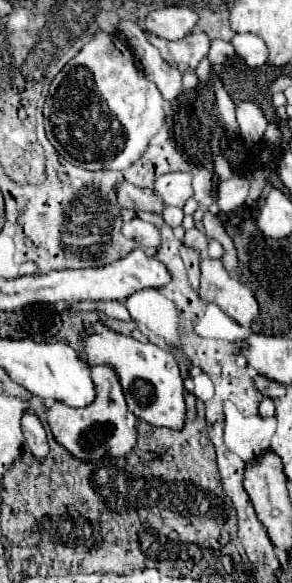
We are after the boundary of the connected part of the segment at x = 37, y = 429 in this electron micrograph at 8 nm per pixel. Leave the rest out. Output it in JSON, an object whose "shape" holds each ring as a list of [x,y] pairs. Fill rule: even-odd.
{"shape":[[[25,413],[25,417],[21,419],[23,425],[23,437],[25,437],[25,445],[31,451],[31,455],[37,461],[45,461],[47,453],[49,453],[49,445],[47,445],[47,435],[43,429],[43,423],[39,421],[37,415],[33,413]]]}

